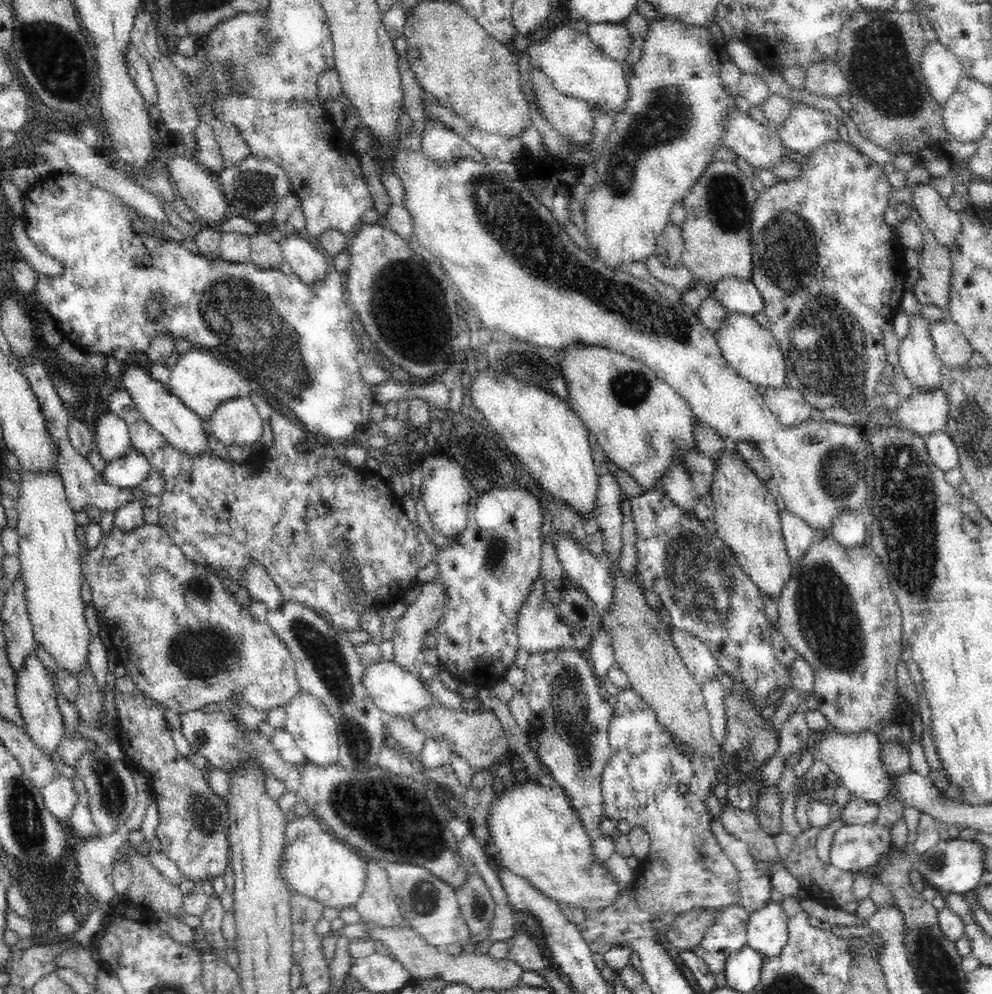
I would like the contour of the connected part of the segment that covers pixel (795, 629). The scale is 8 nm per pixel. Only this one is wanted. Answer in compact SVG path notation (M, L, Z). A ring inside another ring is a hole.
M830 534L825 539L816 539L809 548L807 555L800 562L795 562L792 580L787 584L783 592L783 599L777 605L781 632L798 656L804 657L815 668L816 680L813 686L813 696L817 700L817 709L827 718L831 730L840 733L872 732L873 730L878 733L888 723L904 724L897 714L899 699L897 694L898 687L896 686L896 665L899 662L901 652L907 648L907 645L902 642L904 636L901 609L897 598L891 591L886 569L883 567L880 557L872 550L872 547L860 545L856 548L846 548L836 543L830 537Z

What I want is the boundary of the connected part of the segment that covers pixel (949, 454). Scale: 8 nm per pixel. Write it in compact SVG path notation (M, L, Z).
M943 430L924 438L924 446L936 469L945 474L959 466L959 453L950 435Z

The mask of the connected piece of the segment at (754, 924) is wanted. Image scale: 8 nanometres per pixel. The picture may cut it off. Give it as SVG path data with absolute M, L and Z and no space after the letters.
M772 901L765 909L755 912L750 917L750 922L747 926L747 946L753 952L756 952L757 956L762 959L762 966L764 966L767 960L776 960L784 954L784 951L788 945L788 917L784 913L784 909L781 905Z

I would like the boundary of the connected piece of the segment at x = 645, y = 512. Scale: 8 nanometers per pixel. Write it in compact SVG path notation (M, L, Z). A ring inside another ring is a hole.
M646 491L638 496L632 496L629 500L632 509L634 530L636 530L635 546L637 550L637 572L635 574L638 585L640 585L640 588L643 590L652 590L652 592L660 596L663 609L668 611L671 615L671 624L674 628L687 632L706 643L706 646L708 646L710 652L714 655L714 659L716 659L719 668L727 675L730 677L739 677L742 680L746 680L747 684L751 684L751 688L755 688L755 696L757 696L755 700L759 701L759 706L765 706L766 700L774 691L786 692L792 687L795 688L793 678L791 678L791 667L780 664L774 655L774 649L772 649L770 640L771 634L768 631L769 621L764 613L765 606L762 595L756 590L754 583L744 575L744 571L739 569L736 559L732 556L732 551L728 550L728 546L726 546L716 534L709 533L697 517L688 518L688 515L684 514L680 508L672 502L672 499L670 499L666 493L662 493L662 491Z

